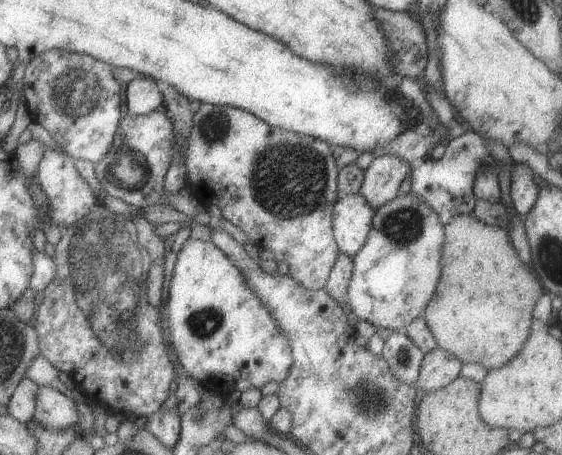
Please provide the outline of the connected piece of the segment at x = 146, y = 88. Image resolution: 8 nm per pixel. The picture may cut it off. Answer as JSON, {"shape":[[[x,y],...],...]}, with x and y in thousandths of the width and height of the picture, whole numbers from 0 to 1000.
{"shape":[[[251,167],[226,191],[226,235],[237,253],[265,253],[292,231],[292,209],[281,180]]]}

